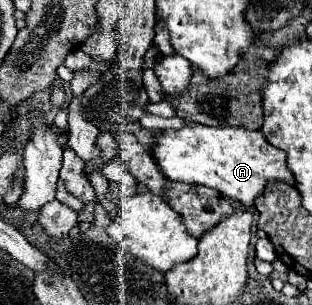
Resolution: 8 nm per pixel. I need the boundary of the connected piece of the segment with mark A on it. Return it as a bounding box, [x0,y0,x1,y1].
[151,123,295,207]

